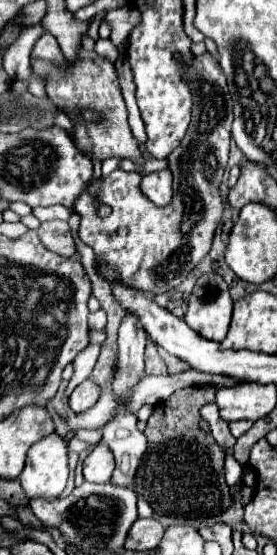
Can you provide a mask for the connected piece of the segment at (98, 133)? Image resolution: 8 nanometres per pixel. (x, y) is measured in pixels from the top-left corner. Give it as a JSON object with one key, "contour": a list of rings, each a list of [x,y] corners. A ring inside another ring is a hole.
{"contour":[[[79,48],[77,58],[73,62],[67,62],[63,68],[51,62],[41,62],[41,60],[31,60],[31,68],[35,70],[35,74],[47,80],[45,82],[47,96],[61,110],[65,110],[67,116],[71,118],[75,126],[75,138],[77,138],[79,150],[83,150],[89,158],[99,158],[99,160],[105,160],[107,156],[119,156],[119,158],[131,158],[137,164],[145,162],[137,148],[137,140],[133,138],[129,124],[127,124],[127,108],[121,96],[121,88],[117,82],[113,62],[109,62],[107,58],[101,58],[95,50]],[[77,106],[99,110],[105,114],[105,120],[103,122],[81,122],[77,116],[73,116],[79,110]]]}

